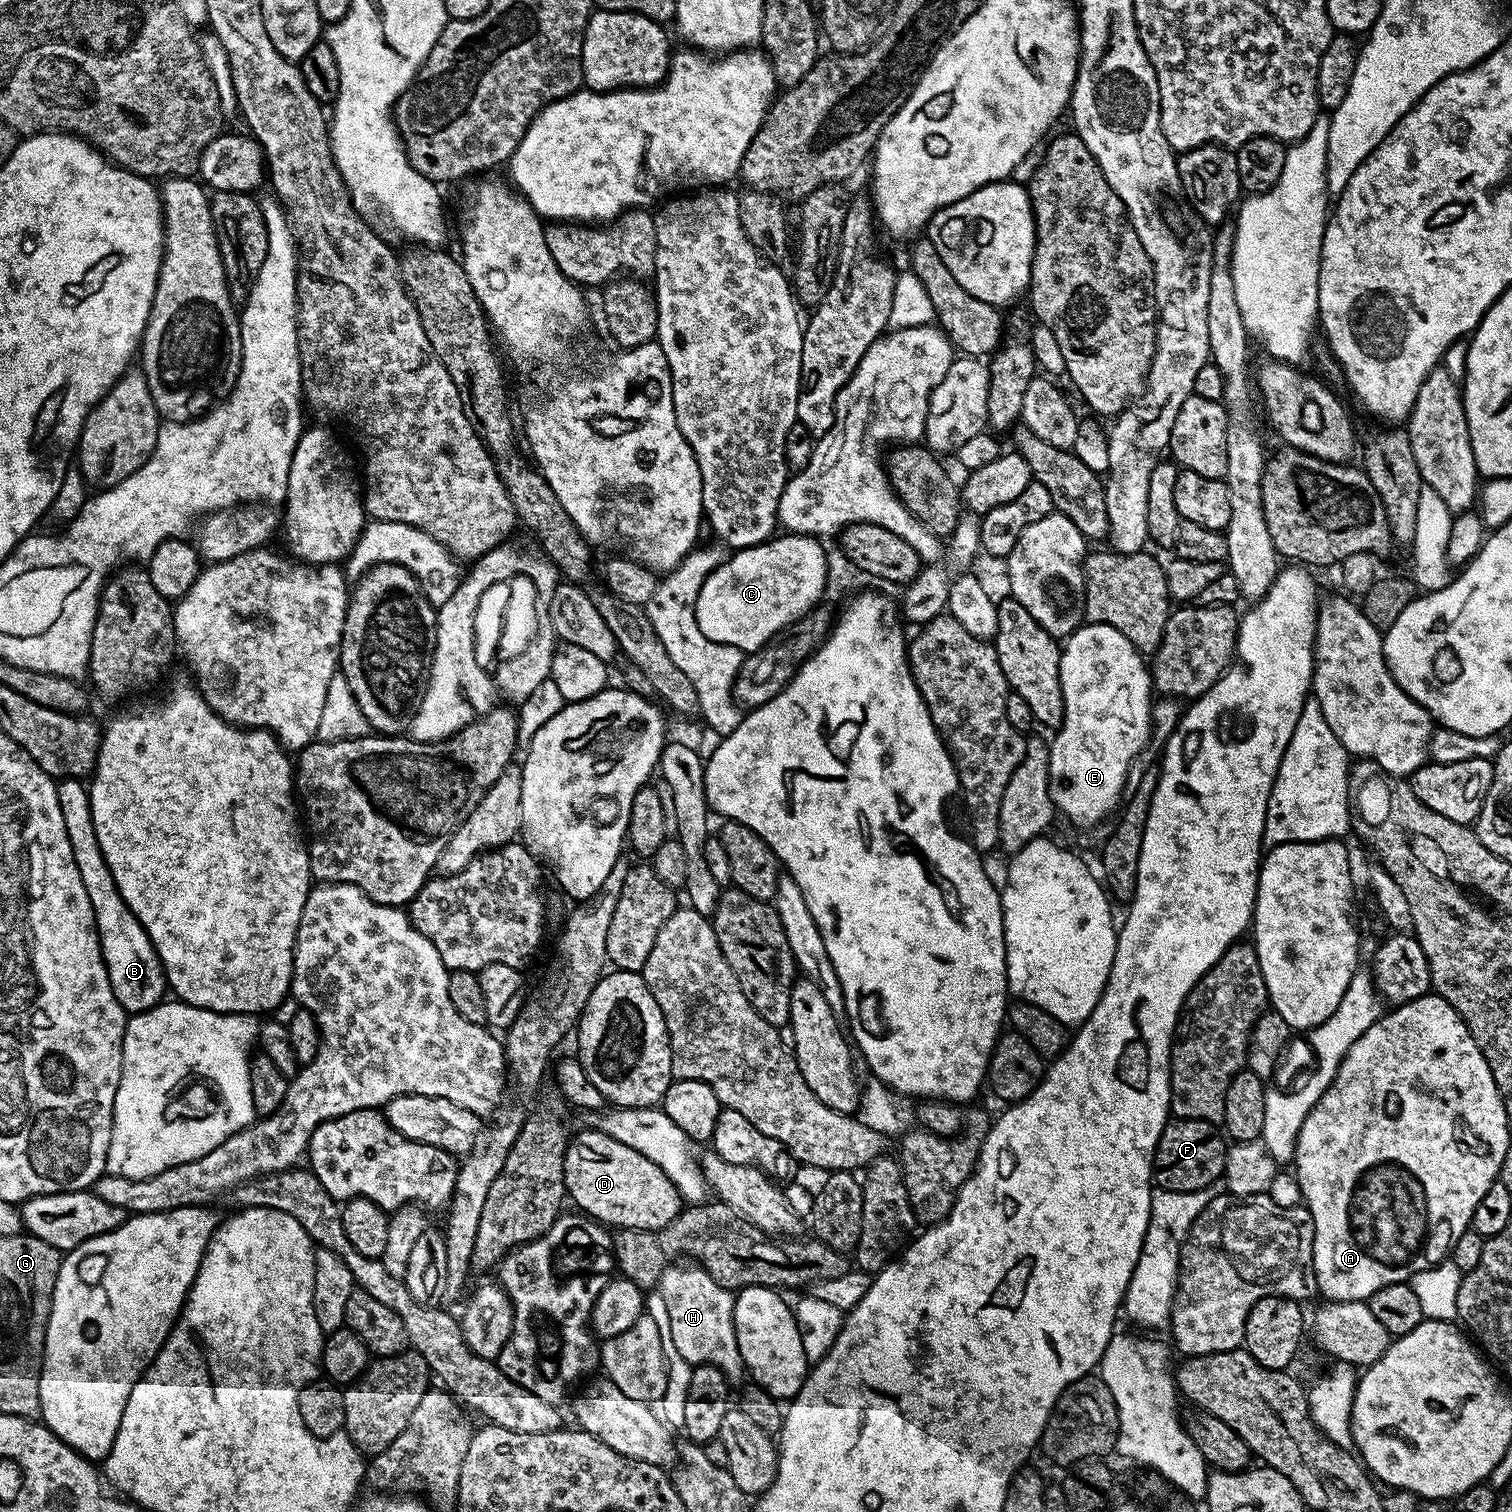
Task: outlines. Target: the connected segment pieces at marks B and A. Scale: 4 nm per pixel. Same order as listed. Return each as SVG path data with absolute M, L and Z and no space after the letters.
M80 778L61 779L56 785L56 793L58 806L62 806L62 822L66 822L66 834L70 838L70 850L74 850L74 866L78 866L78 874L82 874L82 886L86 886L86 894L90 894L96 933L100 939L102 958L110 986L114 990L114 998L118 998L125 1013L150 1010L165 999L164 967L160 964L146 930L140 925L130 906L126 906L114 882L114 874L110 874L110 866L106 866L102 846L98 846L98 834L94 834L94 818L85 781Z
M1429 994L1409 1004L1402 1004L1385 1011L1376 1020L1366 1034L1362 1034L1350 1046L1342 1058L1336 1076L1319 1102L1312 1107L1302 1130L1296 1139L1296 1184L1304 1195L1303 1207L1308 1209L1314 1222L1314 1274L1319 1295L1328 1302L1350 1302L1367 1300L1382 1286L1407 1284L1414 1274L1430 1270L1436 1264L1443 1264L1449 1259L1454 1242L1469 1231L1474 1214L1474 1206L1482 1202L1486 1190L1497 1183L1500 1167L1504 1165L1508 1140L1510 1117L1504 1109L1505 1099L1500 1095L1498 1086L1492 1077L1486 1058L1480 1053L1480 1047L1474 1042L1470 1030L1441 996Z

